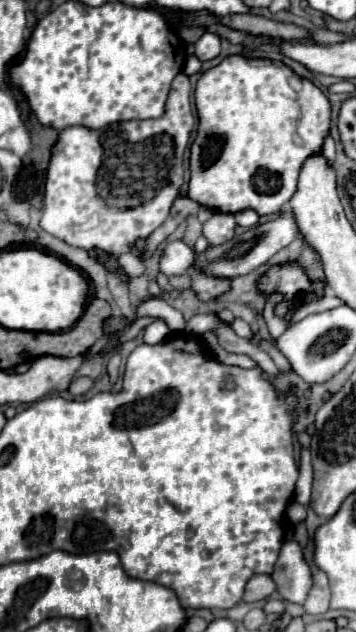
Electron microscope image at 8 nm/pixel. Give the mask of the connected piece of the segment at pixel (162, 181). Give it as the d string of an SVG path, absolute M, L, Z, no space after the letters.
M186 74L172 80L166 112L160 118L126 120L92 130L68 126L52 148L42 206L42 230L76 248L98 248L120 256L138 238L152 234L170 212L184 182L182 154L194 128L190 82Z

